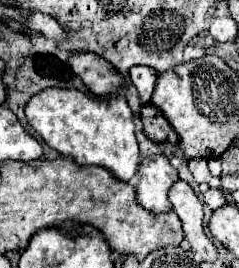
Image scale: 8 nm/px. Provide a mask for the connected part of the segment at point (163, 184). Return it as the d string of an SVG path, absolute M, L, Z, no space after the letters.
M163 154L143 158L139 164L139 182L135 184L137 204L149 212L169 210L171 202L167 202L167 190L177 180L177 170Z

